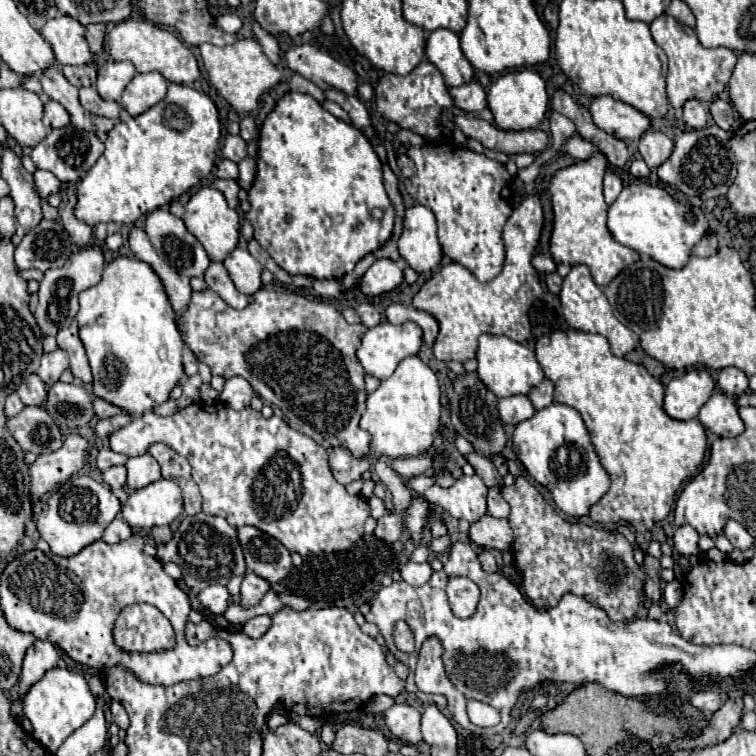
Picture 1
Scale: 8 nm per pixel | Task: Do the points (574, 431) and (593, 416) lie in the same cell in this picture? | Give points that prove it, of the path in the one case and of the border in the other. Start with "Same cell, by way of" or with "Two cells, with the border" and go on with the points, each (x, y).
Two cells, with the border (554, 402), (573, 407), (580, 413), (584, 420), (584, 425), (590, 434), (592, 445), (600, 458), (600, 463), (608, 475)

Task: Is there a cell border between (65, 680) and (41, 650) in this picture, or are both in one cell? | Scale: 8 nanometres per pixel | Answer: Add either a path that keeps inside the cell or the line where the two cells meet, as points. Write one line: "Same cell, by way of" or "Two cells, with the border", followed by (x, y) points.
Two cells, with the border (21, 700), (28, 692), (28, 689), (36, 681), (39, 681), (46, 671), (57, 666)

